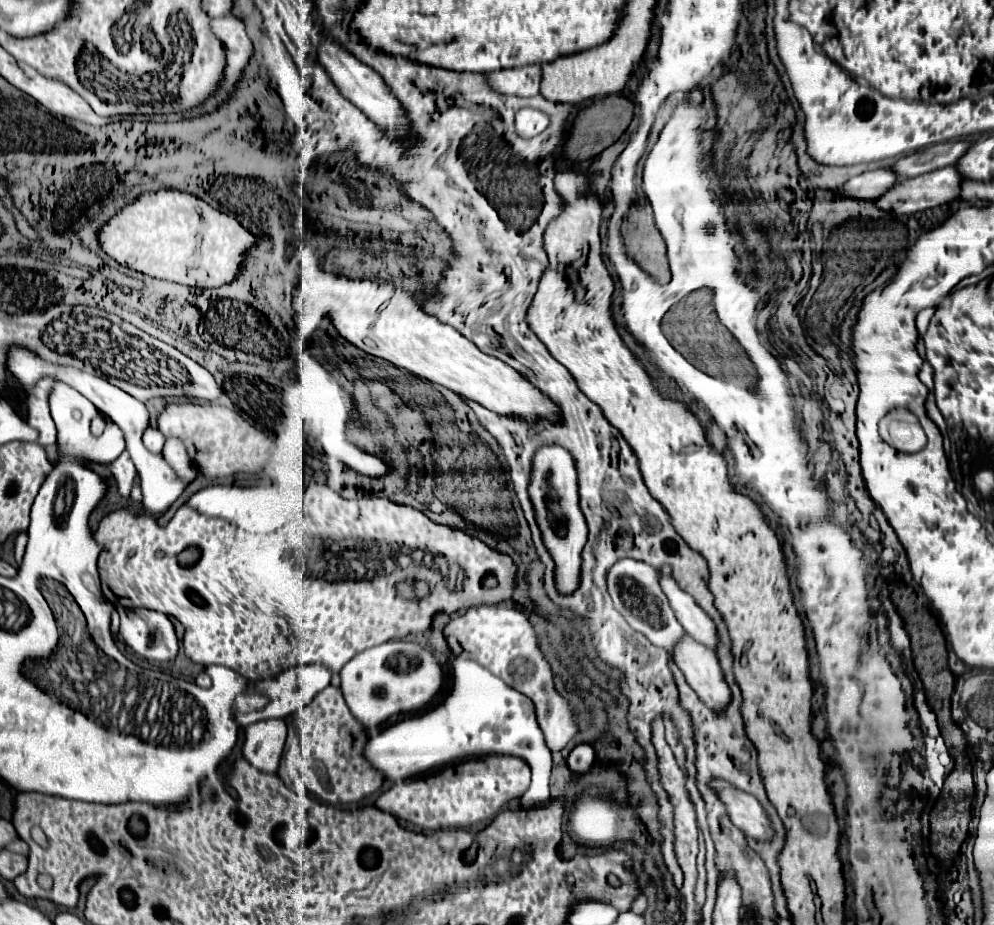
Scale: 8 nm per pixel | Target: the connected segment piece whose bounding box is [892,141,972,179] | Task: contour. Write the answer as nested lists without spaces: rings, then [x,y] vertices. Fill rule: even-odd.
[[[972,141],[938,143],[934,147],[926,147],[922,151],[902,157],[900,161],[896,161],[896,165],[892,165],[892,169],[898,173],[900,179],[918,177],[918,175],[934,171],[934,169],[956,165],[958,159],[964,155],[964,151],[970,149],[970,145],[972,145]]]

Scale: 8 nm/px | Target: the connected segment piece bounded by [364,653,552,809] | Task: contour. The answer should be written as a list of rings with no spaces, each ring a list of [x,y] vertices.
[[[450,653],[450,657],[456,659],[454,661],[454,689],[446,697],[446,701],[424,715],[404,719],[396,725],[386,727],[376,737],[372,737],[366,743],[366,751],[364,751],[368,761],[376,769],[380,769],[386,775],[386,779],[404,779],[404,777],[412,777],[416,773],[428,771],[432,767],[438,767],[438,765],[444,765],[450,761],[468,759],[468,757],[480,757],[480,755],[492,755],[492,753],[494,755],[514,755],[514,757],[526,759],[528,765],[532,767],[532,785],[522,795],[524,809],[532,809],[532,805],[546,801],[550,795],[548,783],[550,783],[550,771],[552,771],[552,753],[546,747],[542,729],[538,727],[534,703],[520,691],[514,691],[512,687],[508,687],[502,679],[498,679],[490,671],[482,669],[478,663],[474,663],[470,659],[454,657],[452,653]]]

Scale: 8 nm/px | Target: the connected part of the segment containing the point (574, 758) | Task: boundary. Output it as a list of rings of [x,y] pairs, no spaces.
[[[576,745],[570,751],[566,765],[570,771],[588,771],[588,767],[592,767],[594,759],[596,759],[596,751],[590,745]]]

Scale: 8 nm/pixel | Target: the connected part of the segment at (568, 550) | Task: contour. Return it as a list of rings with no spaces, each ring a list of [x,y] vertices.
[[[558,445],[542,447],[532,461],[532,483],[528,487],[530,501],[536,511],[536,521],[542,529],[544,543],[556,561],[556,583],[562,593],[570,593],[578,587],[580,575],[580,551],[586,543],[586,521],[578,507],[578,483],[576,469],[570,453]]]

